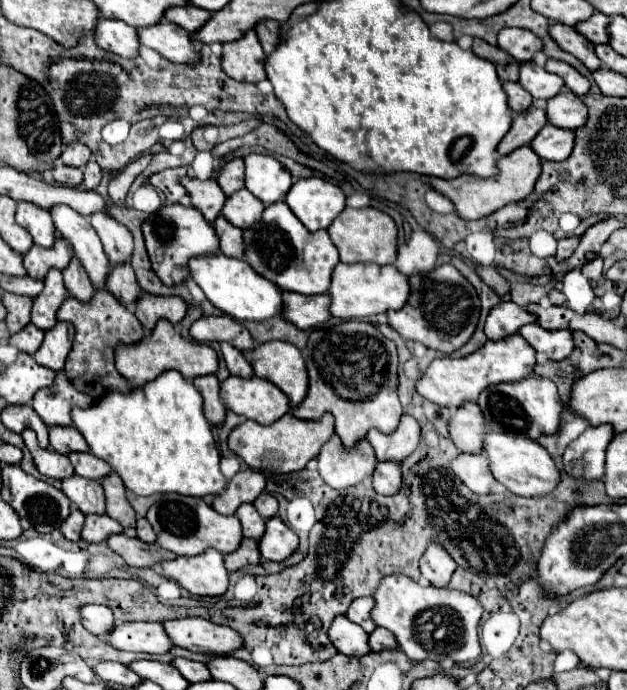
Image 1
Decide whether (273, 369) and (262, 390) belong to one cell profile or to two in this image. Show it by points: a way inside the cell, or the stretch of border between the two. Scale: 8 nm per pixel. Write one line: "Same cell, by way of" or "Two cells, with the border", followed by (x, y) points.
Two cells, with the border (255, 374), (262, 379), (271, 381), (280, 391), (286, 394), (286, 397), (290, 400), (290, 412)

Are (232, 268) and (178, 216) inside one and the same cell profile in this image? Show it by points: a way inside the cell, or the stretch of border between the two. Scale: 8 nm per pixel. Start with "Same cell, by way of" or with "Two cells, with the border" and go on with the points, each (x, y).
Two cells, with the border (191, 279), (190, 268), (188, 267), (190, 259), (204, 255), (217, 255), (220, 252)

